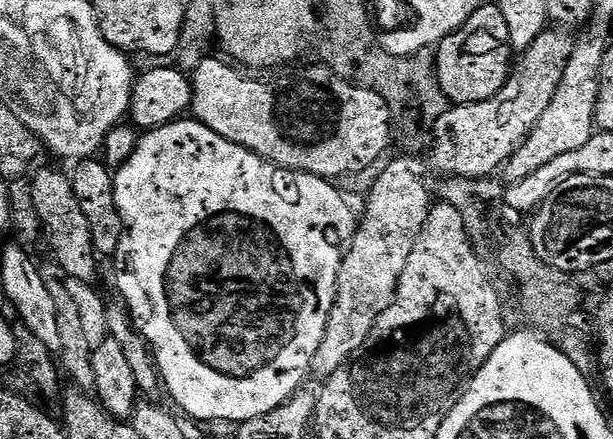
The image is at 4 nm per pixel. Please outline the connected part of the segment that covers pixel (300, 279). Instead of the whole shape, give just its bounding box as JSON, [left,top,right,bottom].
[114,119,354,423]

